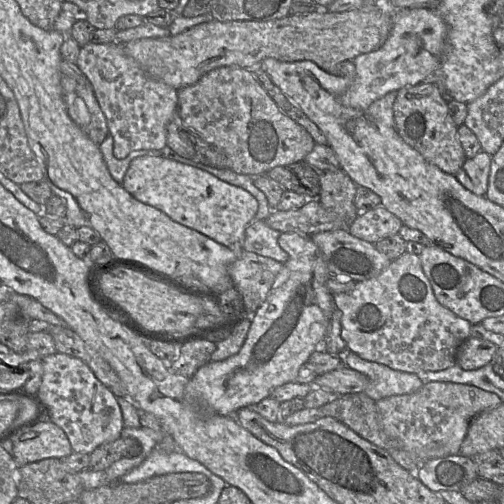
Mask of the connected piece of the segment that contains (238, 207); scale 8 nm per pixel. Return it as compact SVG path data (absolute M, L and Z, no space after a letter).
M162 156L134 158L122 186L138 201L161 210L175 222L227 247L241 247L245 230L258 211L256 198L245 189L197 167Z

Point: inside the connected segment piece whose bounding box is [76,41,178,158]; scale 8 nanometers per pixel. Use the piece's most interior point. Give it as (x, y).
(138, 108)

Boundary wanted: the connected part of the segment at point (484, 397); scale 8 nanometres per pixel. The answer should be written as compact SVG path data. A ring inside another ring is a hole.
M430 382L424 384L414 393L380 399L376 401L376 407L385 434L391 440L398 442L400 449L415 455L421 463L430 459L458 455L472 419L488 409L499 406L501 403L502 401L498 395L473 385Z

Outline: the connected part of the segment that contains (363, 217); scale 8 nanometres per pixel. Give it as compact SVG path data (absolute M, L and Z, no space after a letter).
M379 205L360 211L347 229L352 236L374 245L386 237L398 234L402 226L403 223L397 216Z

